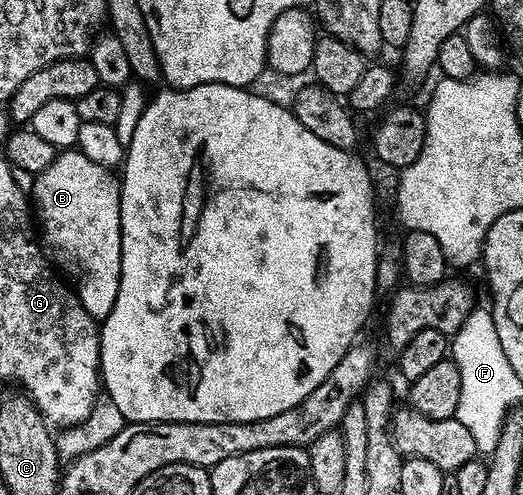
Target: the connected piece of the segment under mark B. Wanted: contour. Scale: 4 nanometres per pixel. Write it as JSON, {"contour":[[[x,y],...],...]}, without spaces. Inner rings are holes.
{"contour":[[[77,149],[59,150],[52,165],[34,176],[32,211],[40,224],[40,242],[53,266],[72,284],[80,305],[99,321],[112,313],[120,289],[121,200],[119,176],[109,167],[96,165]]]}

